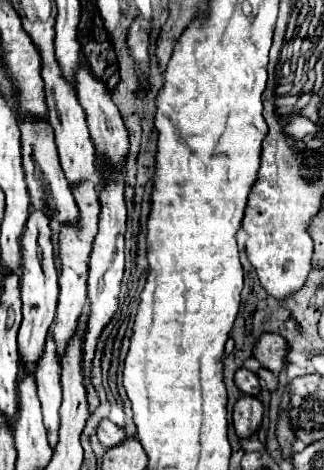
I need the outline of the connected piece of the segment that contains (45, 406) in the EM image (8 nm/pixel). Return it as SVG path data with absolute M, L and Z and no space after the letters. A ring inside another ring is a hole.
M49 333L49 339L45 341L45 355L41 359L41 363L37 365L37 375L35 375L35 383L37 383L37 395L41 401L41 409L43 409L43 423L49 435L49 445L55 449L57 447L57 439L59 439L59 407L61 407L61 383L59 383L59 363L57 363L57 355L53 355L53 339Z

